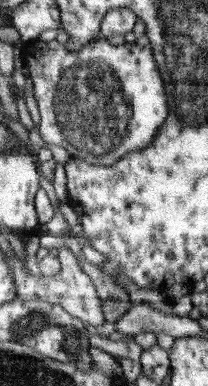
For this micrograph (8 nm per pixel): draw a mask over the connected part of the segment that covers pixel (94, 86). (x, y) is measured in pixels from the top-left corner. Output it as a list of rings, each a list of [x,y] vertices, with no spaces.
[[[98,38],[79,51],[71,51],[57,40],[22,43],[21,56],[31,72],[34,95],[39,107],[39,132],[46,144],[60,145],[70,157],[98,165],[115,164],[127,153],[145,148],[169,115],[168,91],[158,71],[152,49],[125,43],[114,47]]]

